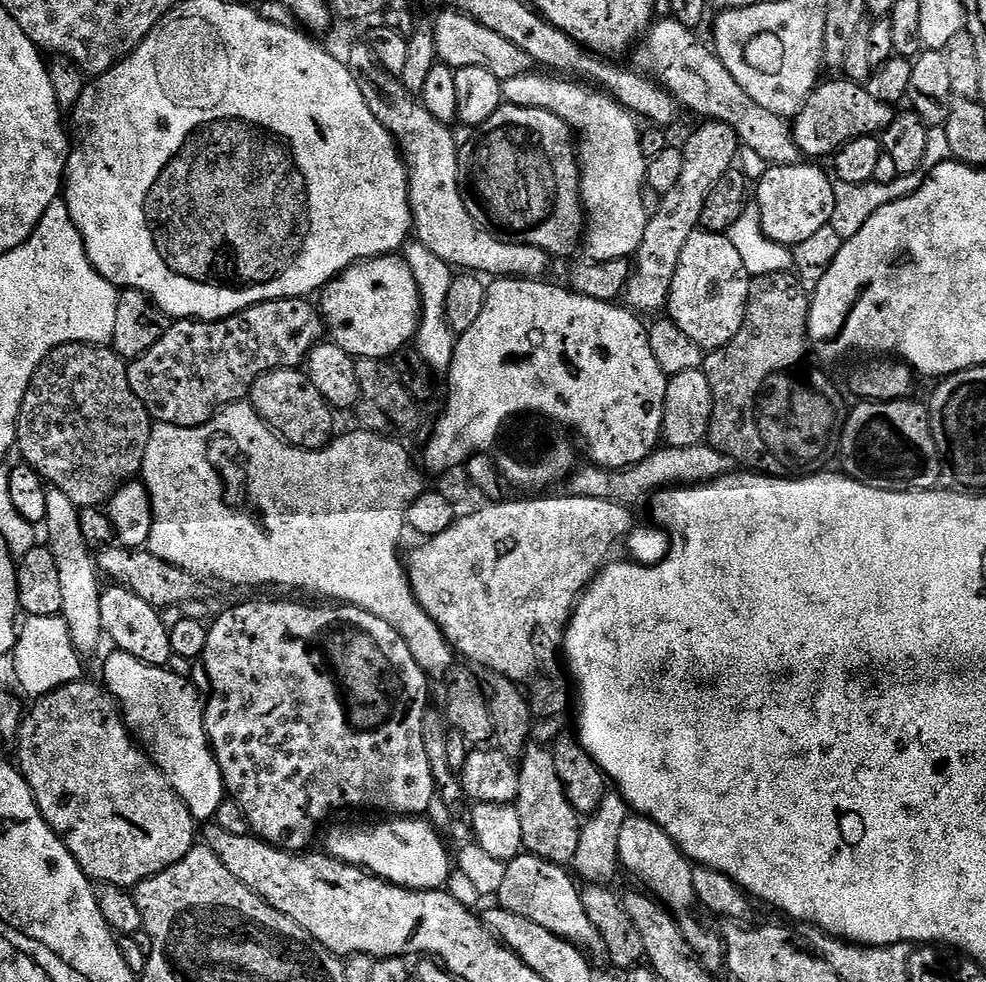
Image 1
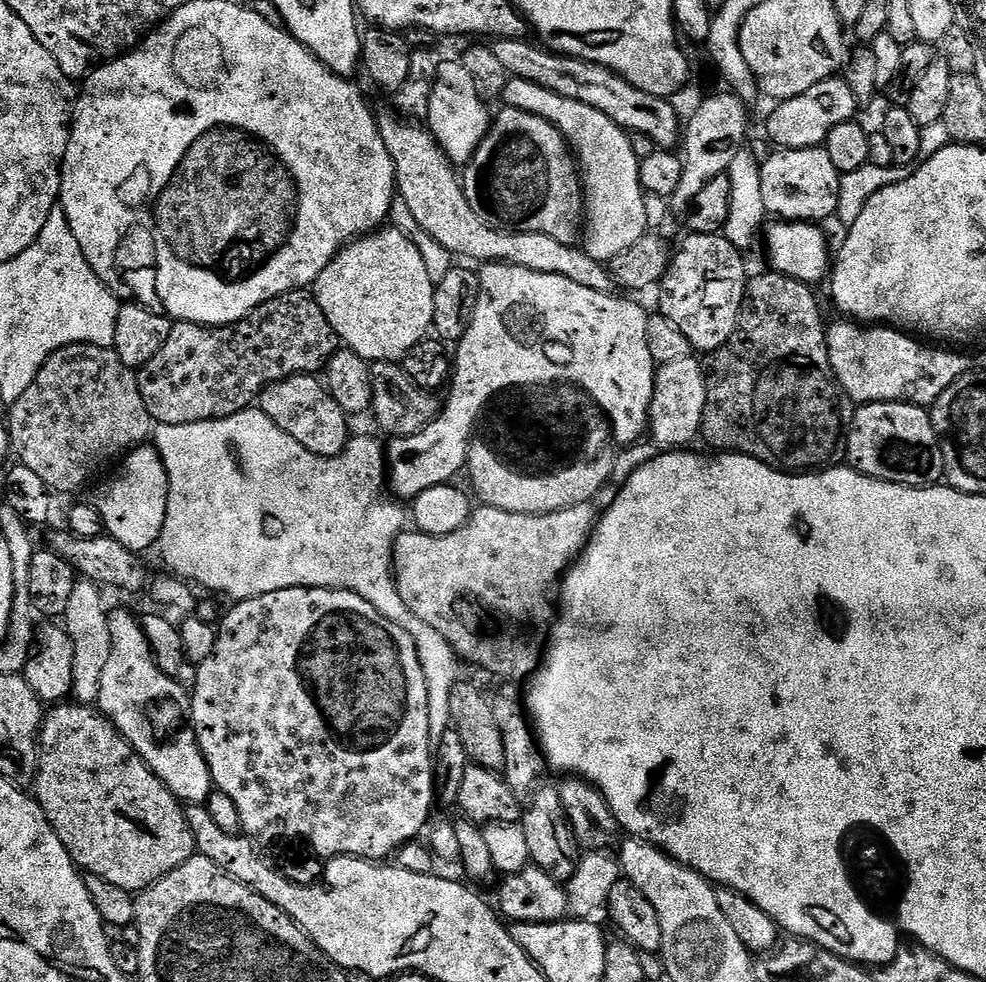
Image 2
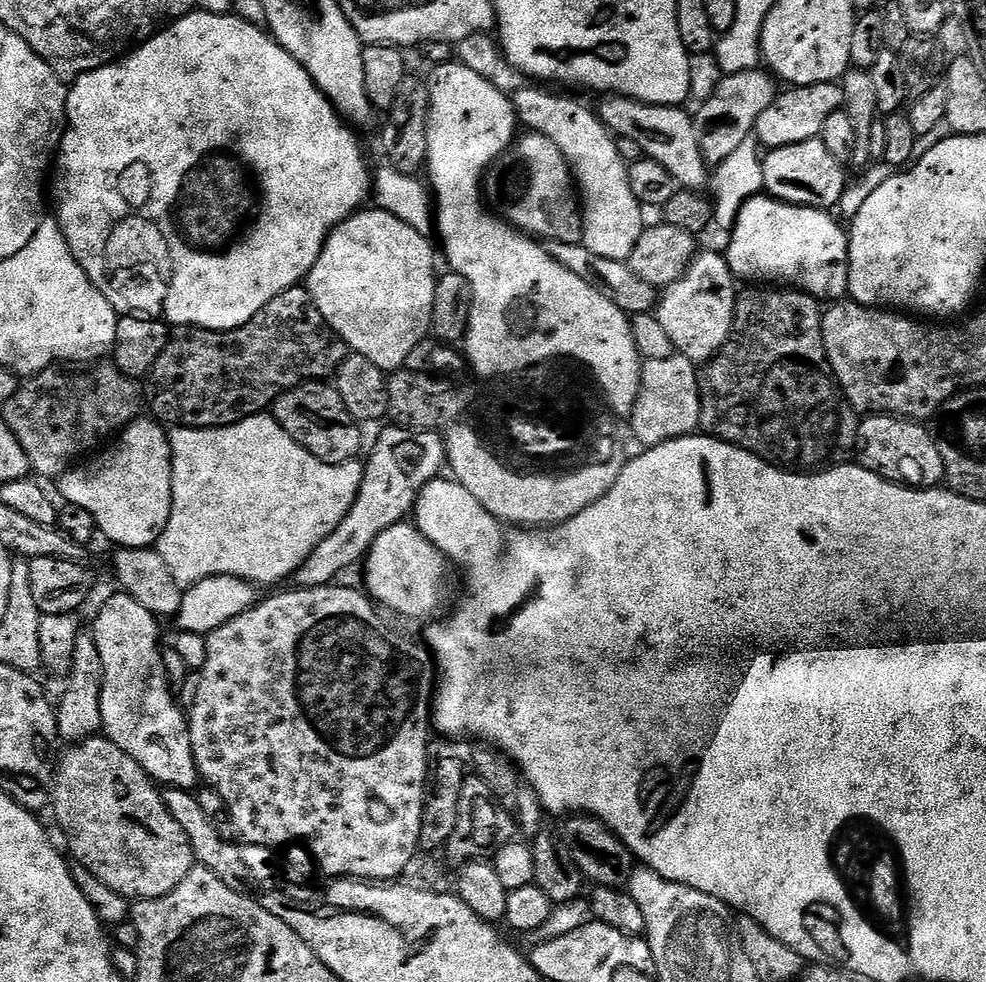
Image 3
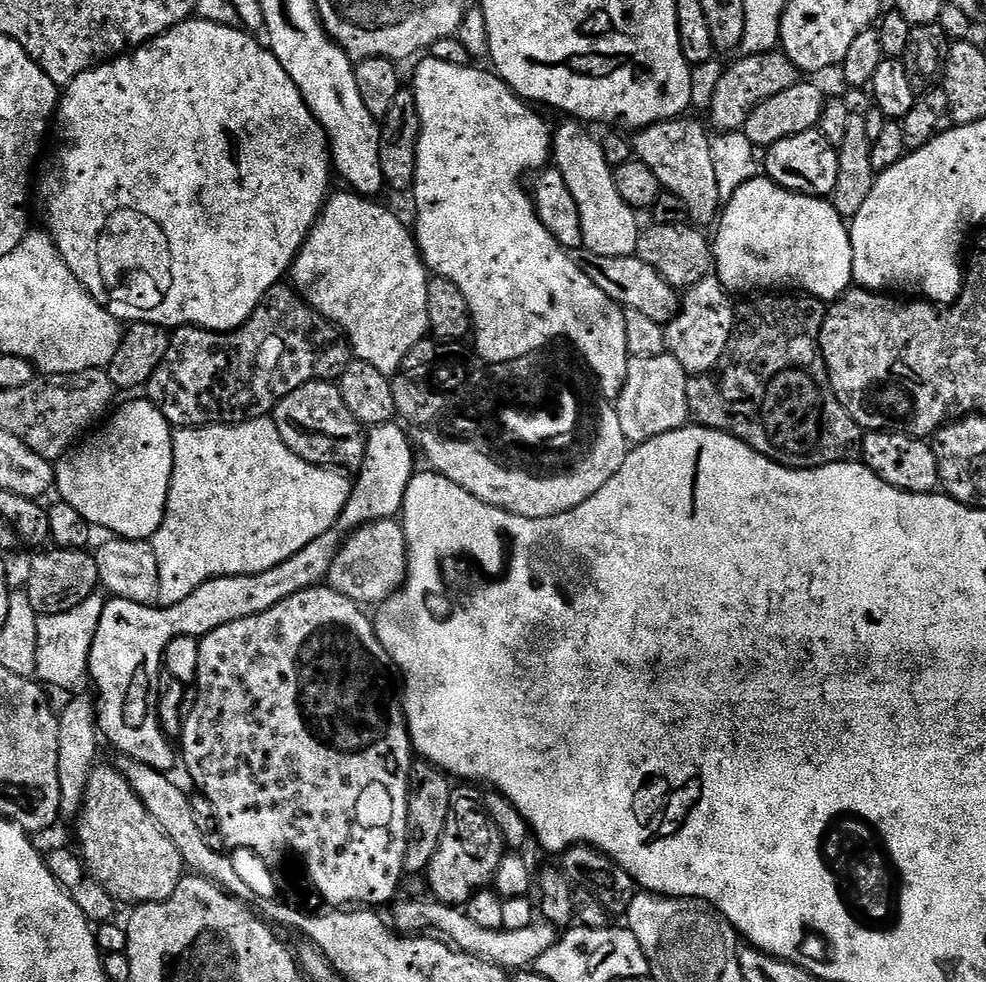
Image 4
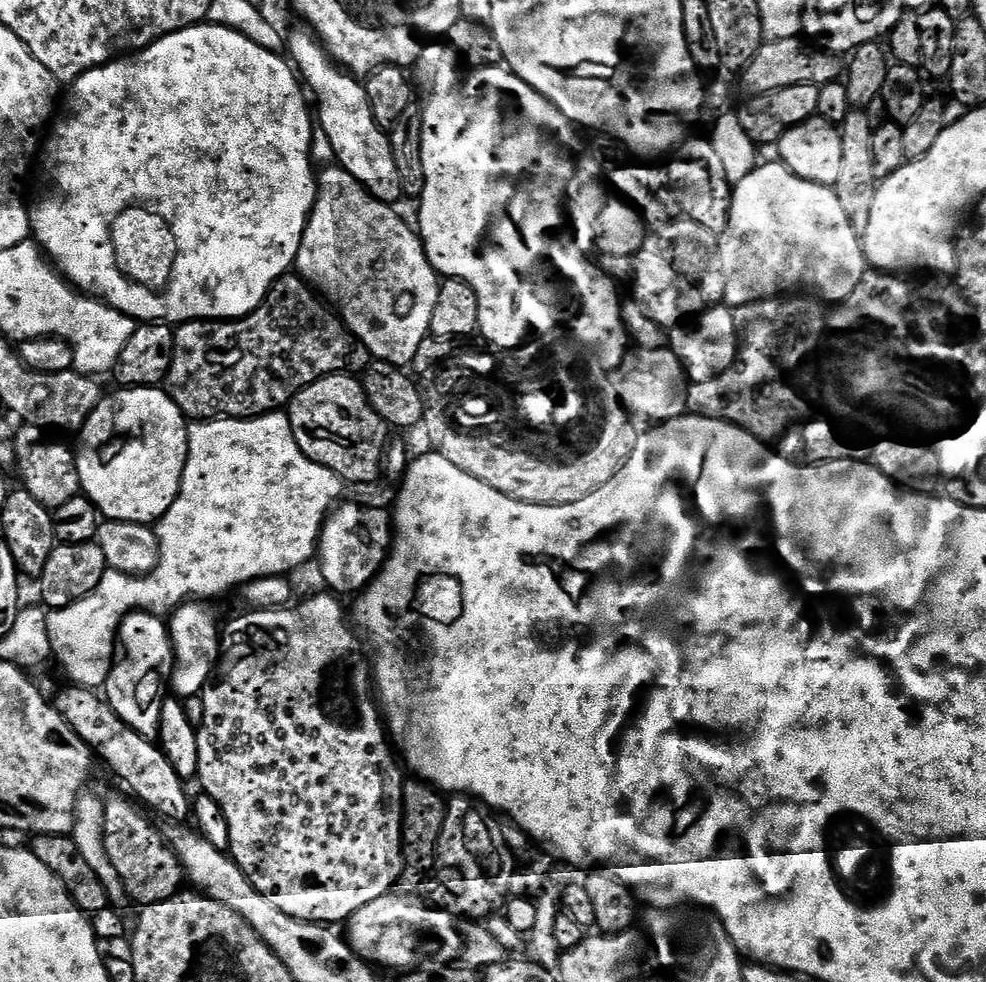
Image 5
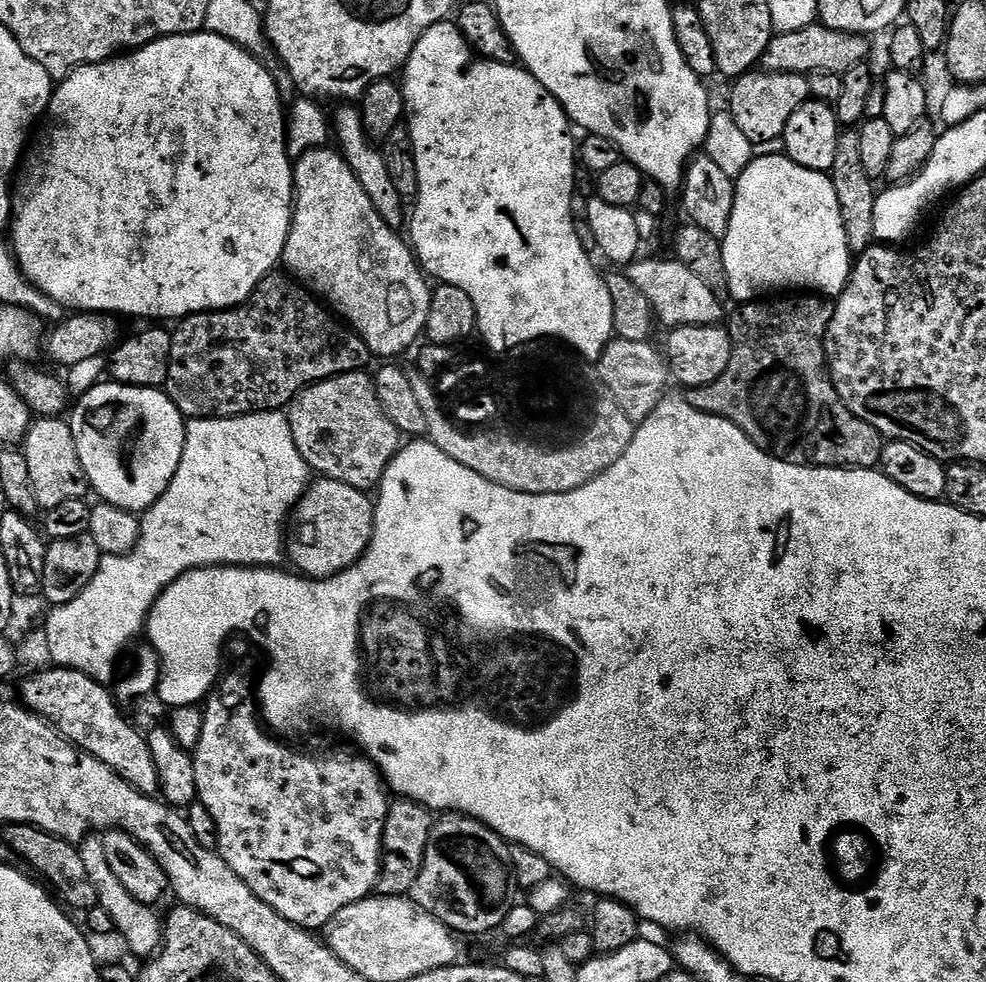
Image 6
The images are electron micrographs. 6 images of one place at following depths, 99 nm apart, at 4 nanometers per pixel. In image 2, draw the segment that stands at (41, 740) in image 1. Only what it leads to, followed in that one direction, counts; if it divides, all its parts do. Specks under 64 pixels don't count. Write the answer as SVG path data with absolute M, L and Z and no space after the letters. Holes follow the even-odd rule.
M75 702L57 703L44 717L44 723L38 737L38 751L40 762L34 777L34 789L36 788L34 799L40 803L40 809L46 814L50 826L58 834L62 846L66 846L70 858L81 873L97 876L106 882L110 882L110 886L118 886L126 892L139 894L144 889L151 888L152 885L158 883L163 876L170 874L178 866L185 864L196 852L194 834L190 834L190 826L184 817L185 809L182 807L181 801L154 775L148 768L146 761L128 744L126 738L108 717L95 707L88 707Z

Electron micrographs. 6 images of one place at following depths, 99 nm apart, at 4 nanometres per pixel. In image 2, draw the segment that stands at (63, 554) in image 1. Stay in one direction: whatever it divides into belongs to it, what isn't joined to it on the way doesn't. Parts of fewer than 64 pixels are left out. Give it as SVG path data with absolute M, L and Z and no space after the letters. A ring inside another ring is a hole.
M81 579L73 588L68 608L62 617L62 624L71 640L74 652L74 670L72 671L73 701L88 707L97 705L104 667L111 649L111 634L109 630L109 611L104 606L103 591L92 581Z

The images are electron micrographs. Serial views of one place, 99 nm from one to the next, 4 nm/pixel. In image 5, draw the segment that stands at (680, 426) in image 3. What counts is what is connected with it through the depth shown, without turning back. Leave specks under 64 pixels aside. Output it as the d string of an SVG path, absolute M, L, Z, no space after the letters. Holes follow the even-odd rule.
M671 347L629 351L619 368L615 369L614 376L616 376L615 399L619 400L628 415L637 421L649 420L647 423L655 426L685 415L689 381L684 375L684 367L680 365L679 358L672 353Z

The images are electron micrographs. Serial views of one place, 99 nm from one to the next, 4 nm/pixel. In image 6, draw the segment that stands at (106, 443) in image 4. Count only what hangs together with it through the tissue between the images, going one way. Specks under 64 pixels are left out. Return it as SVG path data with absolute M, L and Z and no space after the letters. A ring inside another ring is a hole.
M101 382L75 401L70 412L70 423L89 489L93 493L97 492L103 503L112 504L120 509L135 514L147 511L150 505L166 492L178 470L178 462L182 462L186 417L180 413L167 391Z

